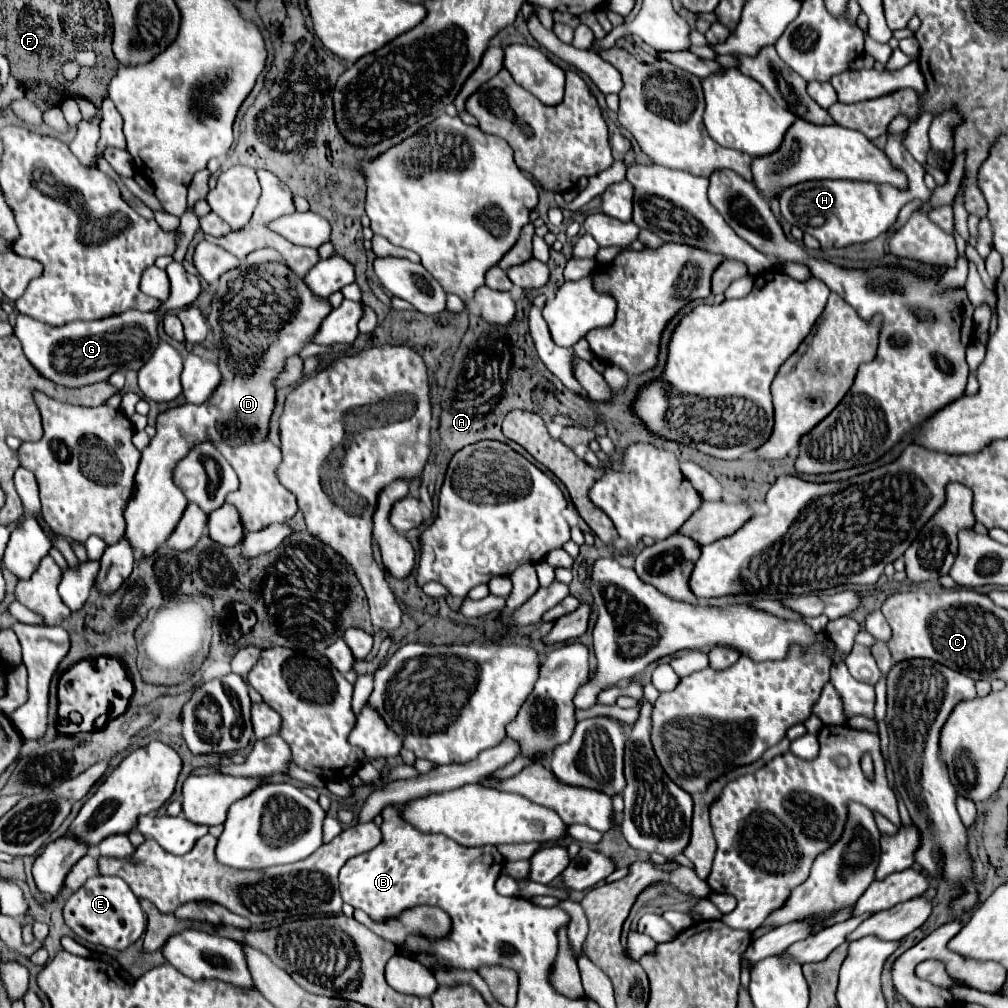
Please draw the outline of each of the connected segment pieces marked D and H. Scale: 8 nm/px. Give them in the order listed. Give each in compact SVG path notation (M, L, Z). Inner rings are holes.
M260 264L252 268L240 266L226 272L218 280L208 322L214 332L214 342L220 348L222 384L220 388L216 388L214 396L204 404L198 406L182 404L158 414L158 422L156 422L158 432L150 440L150 444L142 450L142 460L136 472L134 494L124 510L126 540L130 542L134 552L140 550L140 556L152 556L152 552L156 552L156 548L160 548L160 544L166 542L168 536L174 532L188 502L182 496L182 490L176 488L176 484L172 482L172 468L182 456L186 456L186 452L190 452L194 444L204 440L246 444L250 440L254 442L254 440L262 440L262 436L268 436L268 420L274 408L274 394L276 394L270 382L282 370L284 358L298 354L302 346L308 344L310 336L318 330L320 322L330 314L330 310L332 308L328 300L314 300L314 296L310 296L310 290L306 290L306 284L302 284L302 278L298 278L288 266L282 264Z
M888 136L888 144L886 150L894 152L892 166L900 172L904 172L908 176L908 188L896 188L890 184L872 184L872 182L854 182L854 180L810 180L810 182L800 182L790 186L786 192L782 192L780 196L780 208L782 208L782 216L786 218L786 222L790 222L792 226L798 226L802 232L812 234L818 242L820 242L820 250L828 250L828 248L842 248L842 246L850 246L850 244L858 244L858 242L868 242L874 240L876 236L884 234L898 218L900 208L915 198L928 202L932 191L930 191L925 182L925 171L902 146L902 138L900 136Z

